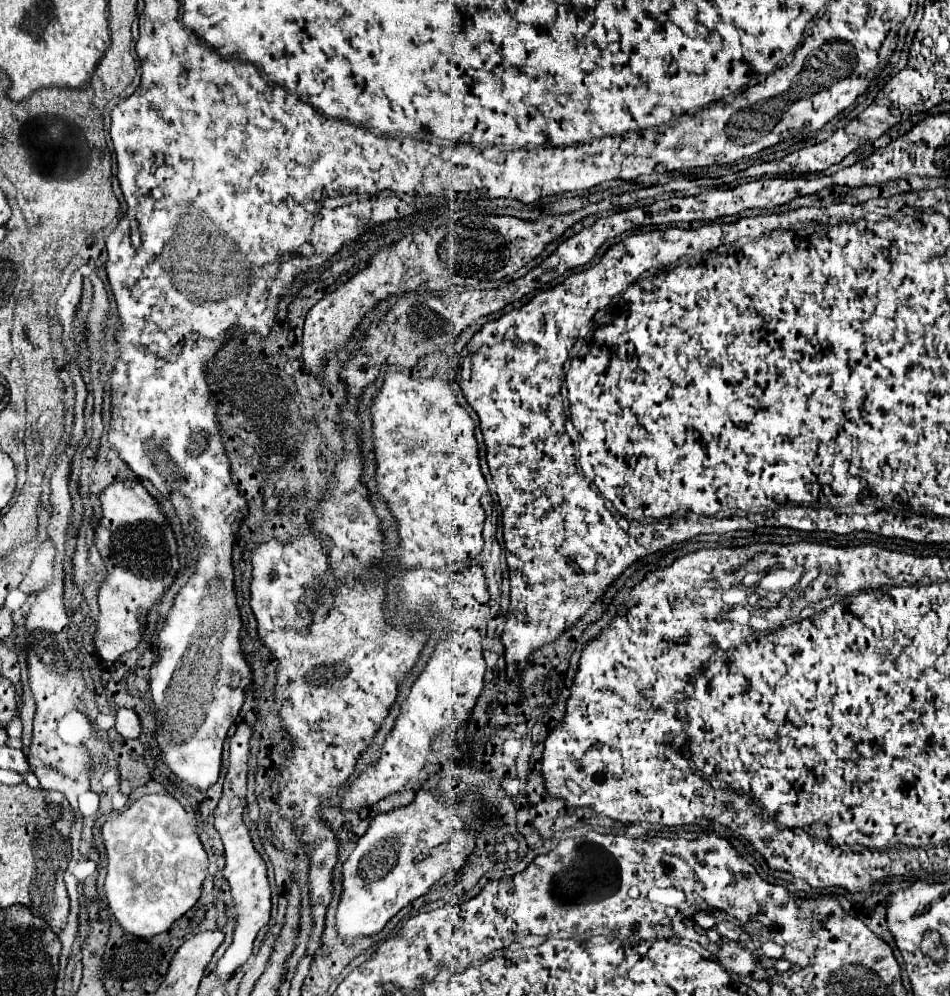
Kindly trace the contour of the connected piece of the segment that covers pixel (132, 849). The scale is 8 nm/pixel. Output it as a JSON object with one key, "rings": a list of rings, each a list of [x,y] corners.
{"rings":[[[144,795],[102,825],[108,855],[106,901],[126,933],[152,937],[166,931],[200,897],[208,855],[184,807],[172,795]]]}

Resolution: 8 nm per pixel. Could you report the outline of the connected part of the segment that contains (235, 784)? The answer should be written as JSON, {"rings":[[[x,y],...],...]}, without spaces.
{"rings":[[[244,721],[238,725],[234,737],[230,739],[230,767],[224,779],[224,795],[214,811],[214,825],[220,831],[220,837],[226,847],[226,867],[224,867],[224,877],[230,883],[232,897],[236,903],[236,931],[234,931],[234,941],[226,949],[224,957],[216,965],[216,975],[218,979],[228,979],[242,963],[252,953],[252,943],[258,935],[258,931],[270,921],[270,885],[268,885],[268,875],[266,875],[266,863],[262,857],[256,853],[254,843],[250,839],[248,827],[242,821],[244,807],[246,807],[246,783],[248,783],[248,759],[250,759],[250,737],[252,729]]]}

